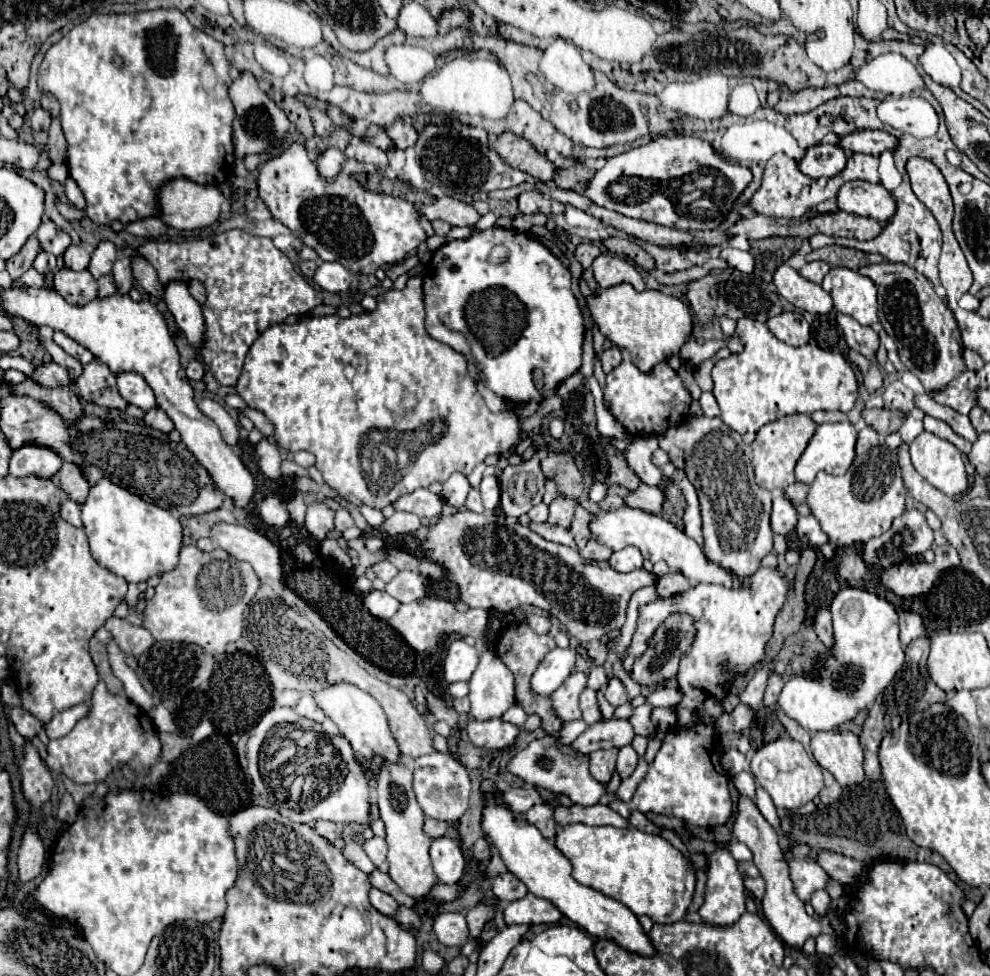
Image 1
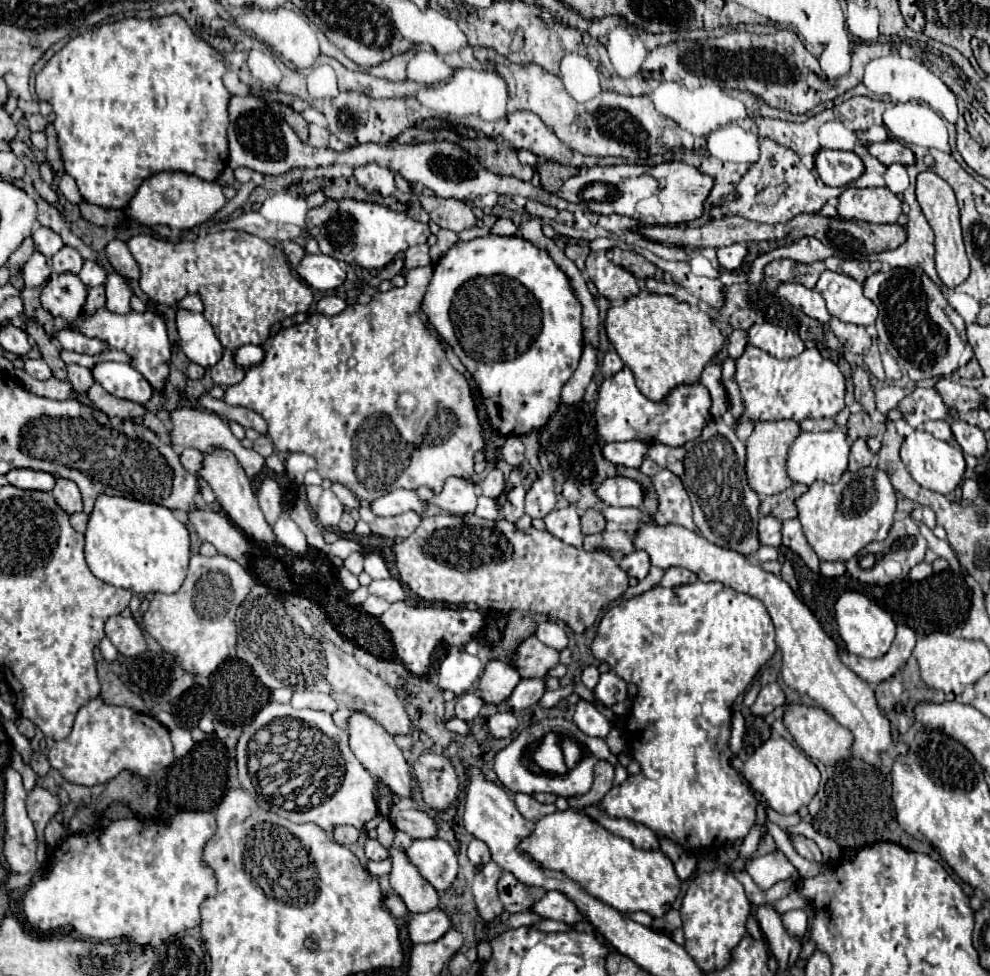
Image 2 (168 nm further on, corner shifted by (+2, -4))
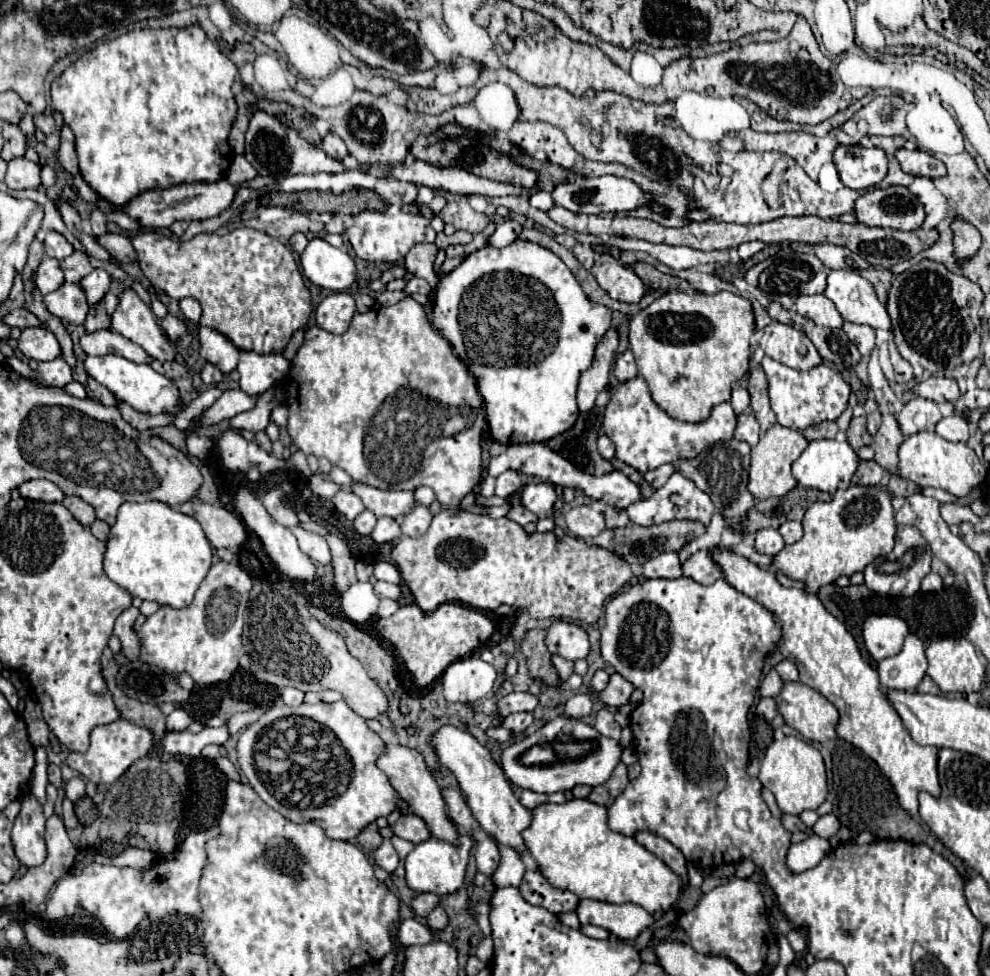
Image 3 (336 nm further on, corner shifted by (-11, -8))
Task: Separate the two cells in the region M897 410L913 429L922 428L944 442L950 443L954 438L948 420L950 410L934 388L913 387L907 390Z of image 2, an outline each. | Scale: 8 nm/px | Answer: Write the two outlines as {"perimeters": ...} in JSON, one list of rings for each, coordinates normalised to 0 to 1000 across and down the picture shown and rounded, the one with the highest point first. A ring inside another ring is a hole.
{"perimeters":[[[[922,397],[916,400],[914,407],[908,411],[906,420],[922,440],[930,439],[938,430],[956,430],[960,426],[960,420],[943,398]]],[[[958,429],[938,430],[937,432],[933,432],[930,439],[938,443],[938,445],[944,447],[944,449],[953,451],[954,453],[960,454],[961,449],[964,449],[960,431]]]]}

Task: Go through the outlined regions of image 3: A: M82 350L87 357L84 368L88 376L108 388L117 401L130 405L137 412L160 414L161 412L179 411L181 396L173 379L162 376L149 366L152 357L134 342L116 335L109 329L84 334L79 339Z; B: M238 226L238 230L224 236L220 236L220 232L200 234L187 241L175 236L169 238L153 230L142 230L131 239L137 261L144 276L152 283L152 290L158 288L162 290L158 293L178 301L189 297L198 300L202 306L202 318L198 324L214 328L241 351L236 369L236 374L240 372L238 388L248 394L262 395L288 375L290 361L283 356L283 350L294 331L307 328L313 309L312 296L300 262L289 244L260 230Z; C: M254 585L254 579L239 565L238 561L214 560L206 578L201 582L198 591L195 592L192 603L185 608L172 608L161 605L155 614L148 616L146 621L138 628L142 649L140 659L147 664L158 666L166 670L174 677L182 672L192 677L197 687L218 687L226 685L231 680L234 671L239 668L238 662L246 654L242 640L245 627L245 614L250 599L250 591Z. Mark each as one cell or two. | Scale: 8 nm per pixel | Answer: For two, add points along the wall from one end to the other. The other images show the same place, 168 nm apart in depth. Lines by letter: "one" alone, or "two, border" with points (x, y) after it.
A: two, border (87, 356), (118, 354), (132, 361), (148, 363)
B: two, border (241, 351), (253, 350), (260, 353), (279, 351), (282, 353)
C: one

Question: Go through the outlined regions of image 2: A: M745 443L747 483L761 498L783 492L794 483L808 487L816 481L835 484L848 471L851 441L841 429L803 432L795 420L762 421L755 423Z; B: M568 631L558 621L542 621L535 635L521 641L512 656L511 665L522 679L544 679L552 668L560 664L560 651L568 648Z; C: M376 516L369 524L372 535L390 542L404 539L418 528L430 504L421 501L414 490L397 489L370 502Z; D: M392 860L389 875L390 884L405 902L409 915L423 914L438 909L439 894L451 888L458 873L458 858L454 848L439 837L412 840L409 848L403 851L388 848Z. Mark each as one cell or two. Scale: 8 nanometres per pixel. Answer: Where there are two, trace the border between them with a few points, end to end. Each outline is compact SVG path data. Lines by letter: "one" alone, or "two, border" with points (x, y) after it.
A: two, border (801, 430), (786, 452), (786, 474), (793, 483)
B: two, border (535, 635), (543, 643), (559, 651)
C: two, border (422, 516), (416, 511), (408, 510), (397, 515), (376, 517)
D: two, border (405, 851), (408, 861), (438, 894)

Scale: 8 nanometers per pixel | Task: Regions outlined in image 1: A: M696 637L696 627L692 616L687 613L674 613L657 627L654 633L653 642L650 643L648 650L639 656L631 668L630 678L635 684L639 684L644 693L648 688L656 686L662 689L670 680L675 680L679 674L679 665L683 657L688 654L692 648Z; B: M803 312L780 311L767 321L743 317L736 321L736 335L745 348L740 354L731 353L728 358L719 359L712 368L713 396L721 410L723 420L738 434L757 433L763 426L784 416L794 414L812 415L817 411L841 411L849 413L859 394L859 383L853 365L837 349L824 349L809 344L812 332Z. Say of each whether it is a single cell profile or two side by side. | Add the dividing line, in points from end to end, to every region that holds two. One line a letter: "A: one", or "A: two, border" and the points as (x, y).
A: one
B: two, border (765, 322), (768, 329), (780, 341), (795, 346), (808, 343)

